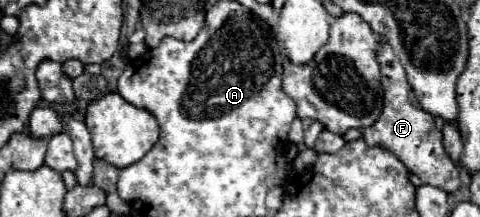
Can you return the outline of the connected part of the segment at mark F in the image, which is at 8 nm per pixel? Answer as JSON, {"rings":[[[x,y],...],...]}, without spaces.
{"rings":[[[379,38],[377,60],[381,66],[381,86],[383,86],[383,112],[375,124],[363,128],[363,140],[369,146],[379,146],[393,156],[397,156],[405,168],[421,178],[423,184],[431,184],[443,188],[445,192],[455,192],[461,184],[457,164],[443,150],[441,130],[435,126],[435,118],[421,108],[415,108],[409,102],[409,82],[405,78],[405,70],[397,60],[395,52],[389,48],[385,38]]]}

